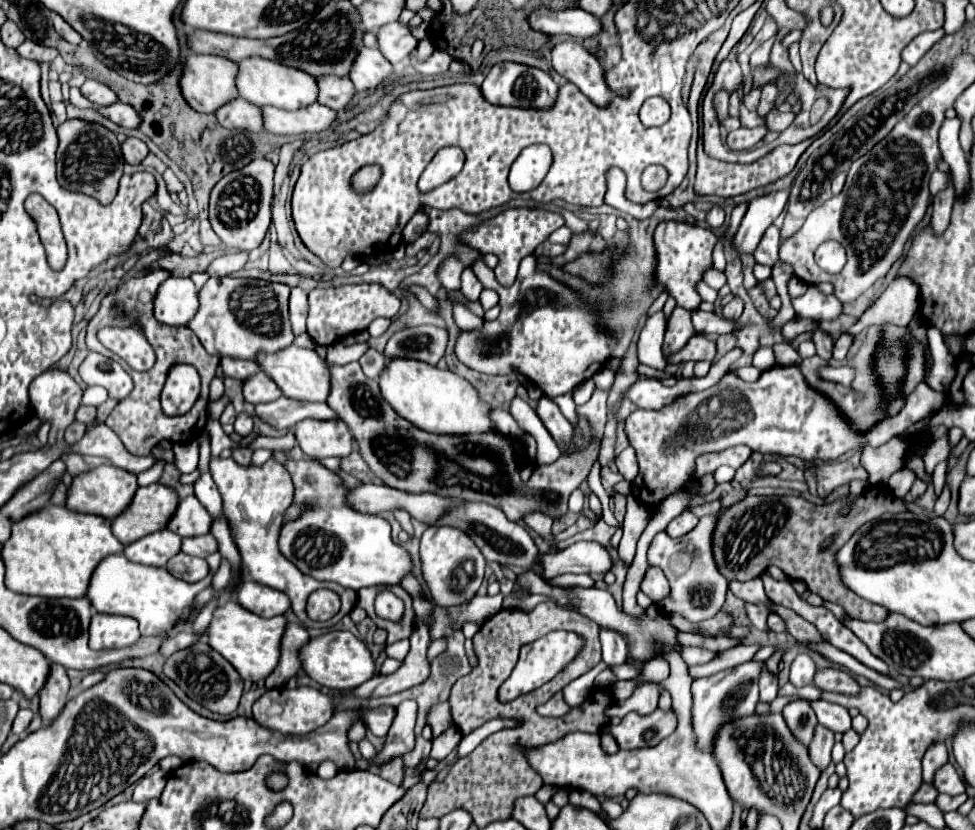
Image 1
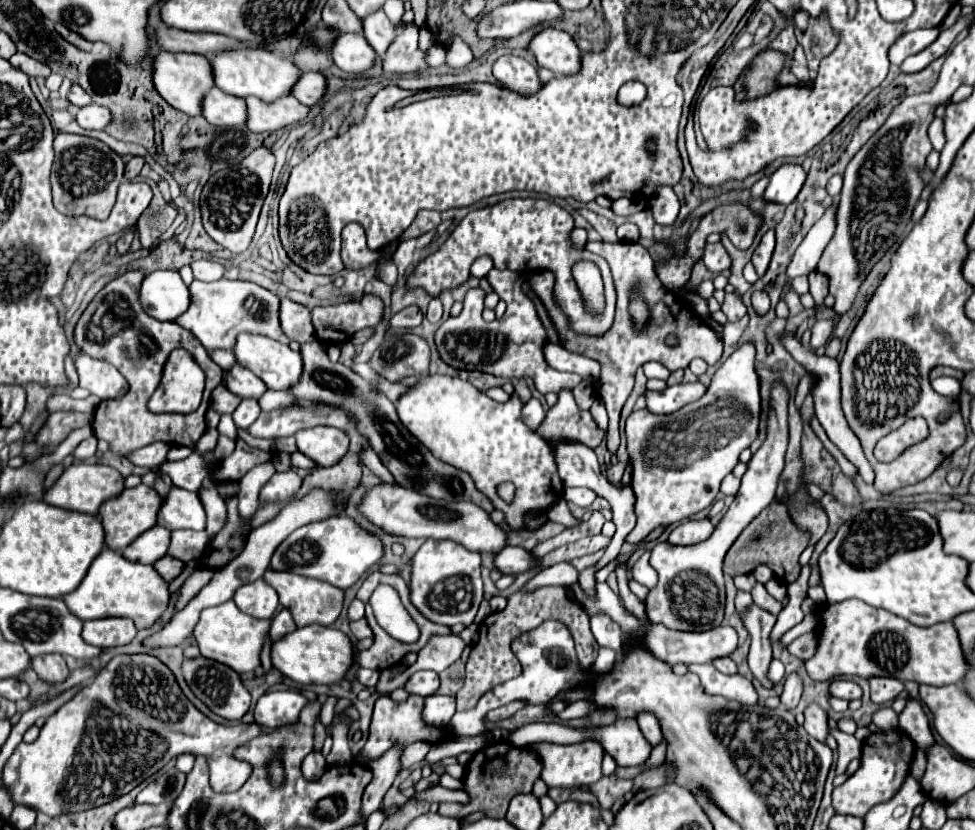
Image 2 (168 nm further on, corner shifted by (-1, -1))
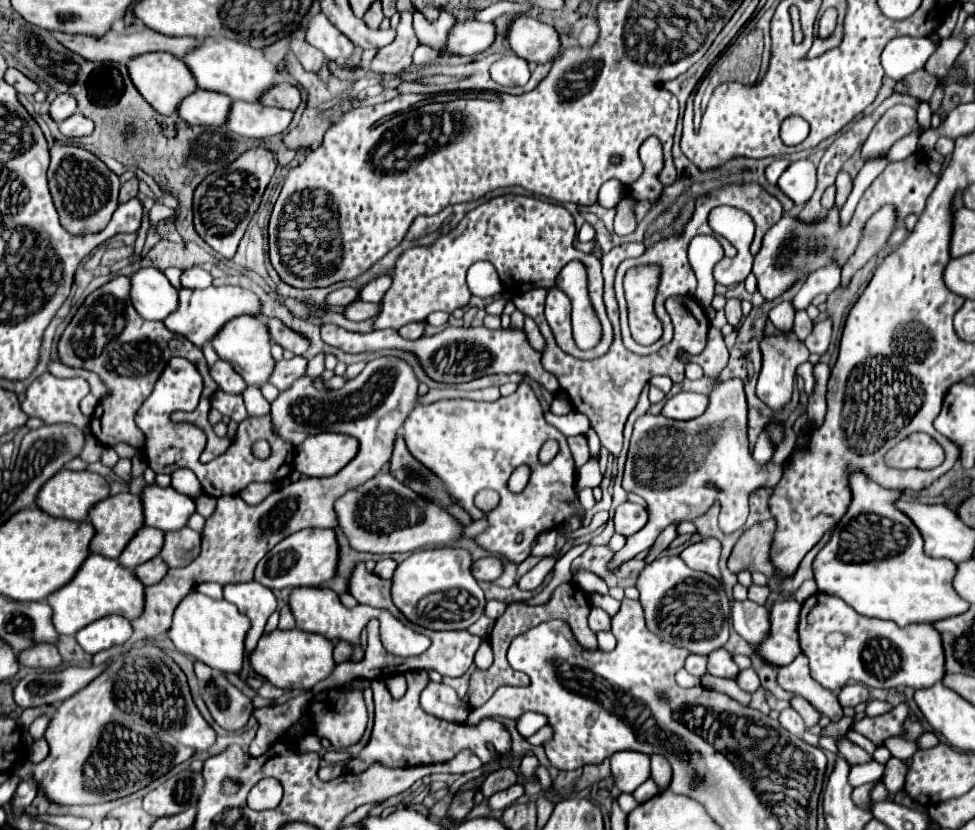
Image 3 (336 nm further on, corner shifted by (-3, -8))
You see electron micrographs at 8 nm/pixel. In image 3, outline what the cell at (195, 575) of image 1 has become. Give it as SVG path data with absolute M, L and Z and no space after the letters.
M152 558L146 564L136 568L136 576L144 582L144 586L154 586L168 572L168 564L162 558Z

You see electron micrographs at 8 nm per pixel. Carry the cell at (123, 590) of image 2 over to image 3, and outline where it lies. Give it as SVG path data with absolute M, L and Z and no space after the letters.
M90 554L90 558L82 564L78 574L72 578L72 582L68 582L68 586L48 596L48 604L54 610L52 622L60 634L68 636L68 634L76 634L78 630L96 622L98 618L112 616L112 614L120 614L128 620L136 620L144 612L144 590L146 588L136 578L134 570L120 566L118 560L102 558L100 554Z

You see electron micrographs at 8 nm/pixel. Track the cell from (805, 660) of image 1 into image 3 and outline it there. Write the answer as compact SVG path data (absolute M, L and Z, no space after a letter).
M790 706L780 712L780 724L782 724L790 734L794 734L794 736L798 736L798 738L800 738L802 732L806 730L800 714L796 714L796 710L792 710Z

